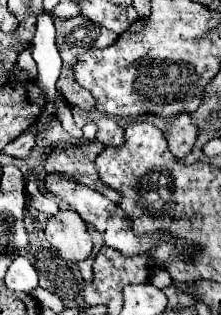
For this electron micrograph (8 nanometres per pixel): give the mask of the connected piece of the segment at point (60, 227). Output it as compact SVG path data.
M61 208L57 216L51 216L45 232L47 240L55 246L55 252L67 262L81 262L91 254L93 242L87 224L71 208Z

